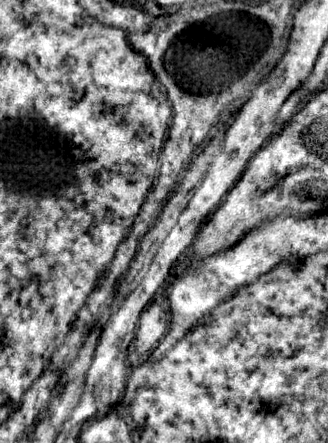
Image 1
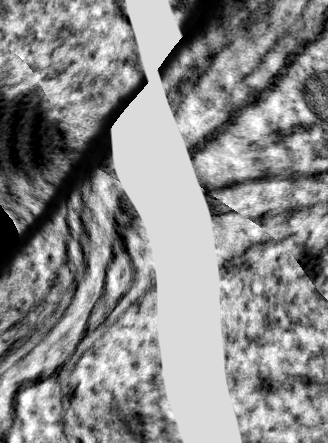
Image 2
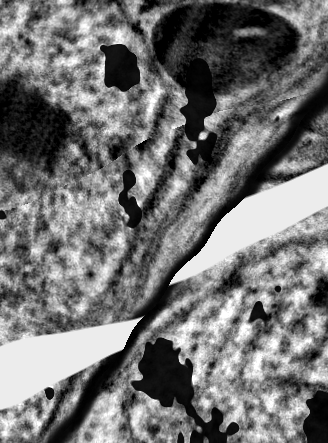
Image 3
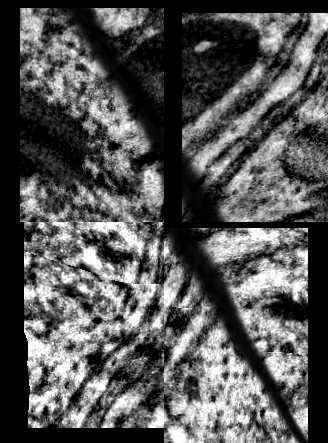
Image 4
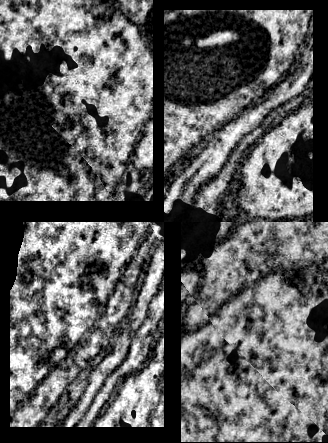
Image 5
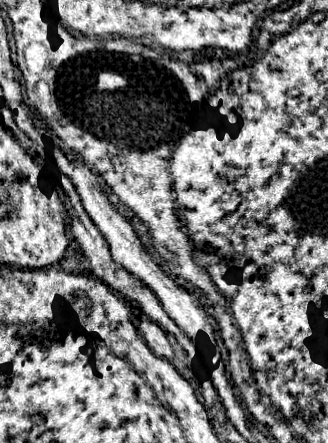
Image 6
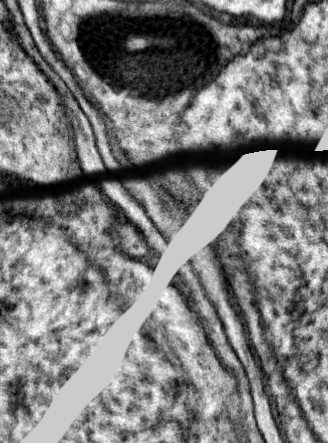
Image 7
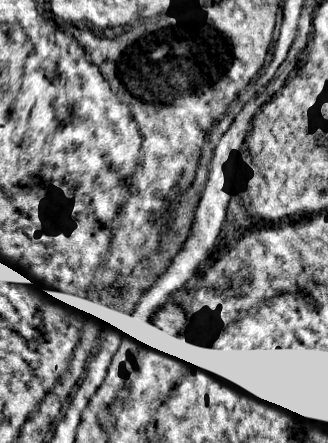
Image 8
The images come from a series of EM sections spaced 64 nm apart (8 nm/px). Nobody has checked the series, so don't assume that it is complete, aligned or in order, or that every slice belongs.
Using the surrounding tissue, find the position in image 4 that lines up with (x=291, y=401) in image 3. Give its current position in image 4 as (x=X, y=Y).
(x=302, y=413)

